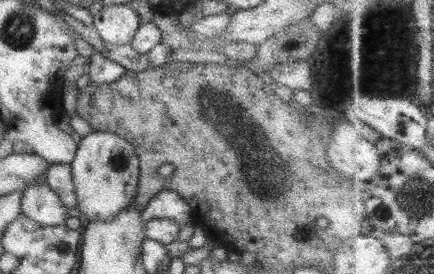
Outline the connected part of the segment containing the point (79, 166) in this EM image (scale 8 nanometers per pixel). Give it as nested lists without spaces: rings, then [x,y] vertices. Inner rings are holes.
[[[92,129],[81,137],[70,163],[76,207],[80,213],[88,221],[111,221],[111,217],[133,204],[137,193],[138,165],[134,146],[113,132]]]

